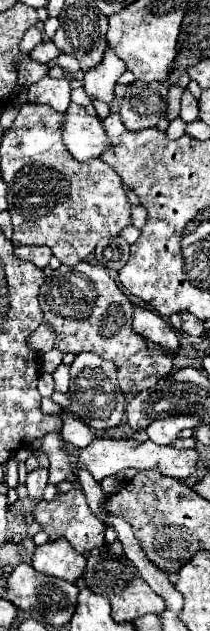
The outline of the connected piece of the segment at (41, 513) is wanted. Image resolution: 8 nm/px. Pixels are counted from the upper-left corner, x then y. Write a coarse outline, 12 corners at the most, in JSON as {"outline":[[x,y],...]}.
{"outline":[[80,489],[39,501],[33,517],[49,543],[77,553],[105,545],[107,525]]}

